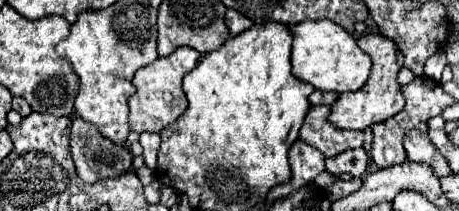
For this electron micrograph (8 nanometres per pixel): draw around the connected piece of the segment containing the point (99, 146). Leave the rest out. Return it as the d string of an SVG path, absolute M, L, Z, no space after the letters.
M77 114L71 118L71 156L73 156L75 168L77 168L77 176L81 180L91 182L91 184L95 180L103 180L103 178L111 178L111 176L121 176L127 168L131 168L131 158L133 158L131 152L123 144L111 142L109 138L99 134L93 124L85 122Z

